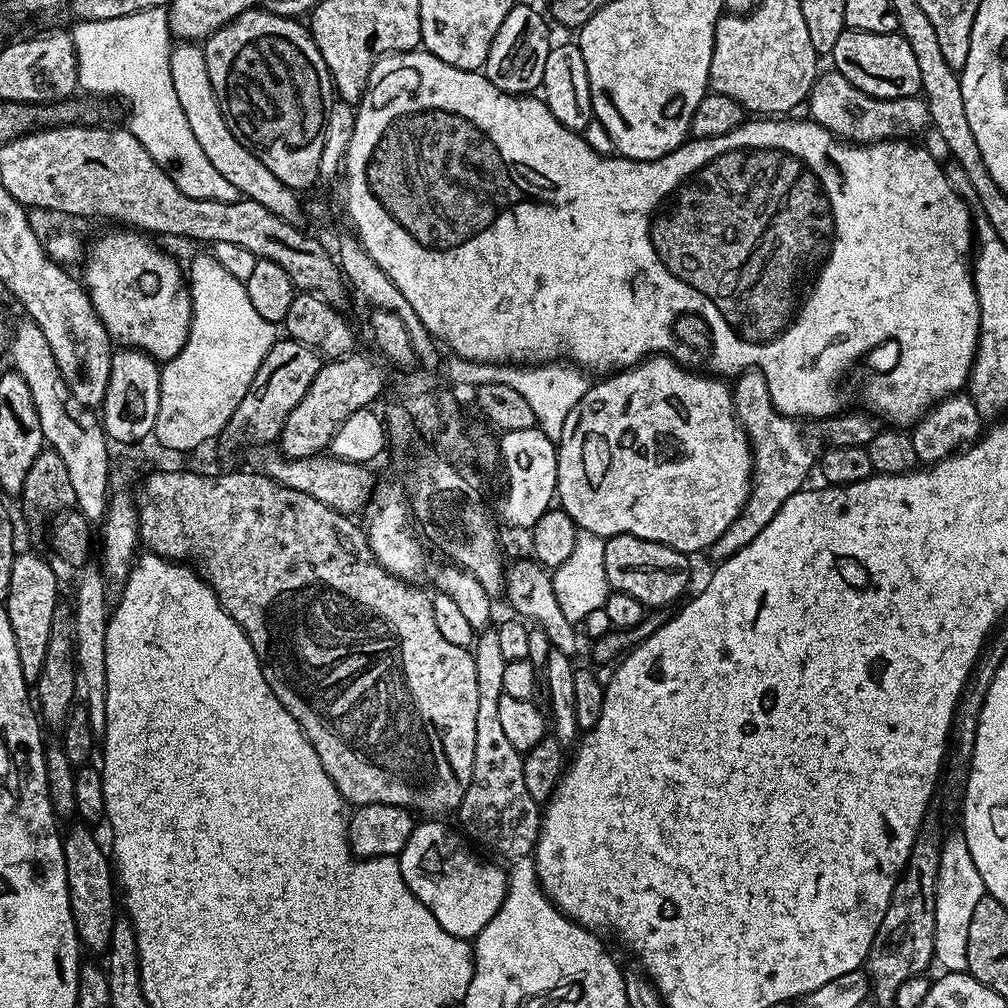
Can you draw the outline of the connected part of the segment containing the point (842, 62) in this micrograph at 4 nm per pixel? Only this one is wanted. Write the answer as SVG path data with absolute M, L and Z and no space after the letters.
M846 30L838 38L830 53L830 60L831 67L843 74L854 86L858 86L858 90L879 100L897 100L915 96L921 91L922 74L918 71L914 50L910 50L910 42L906 42L899 31L870 34Z

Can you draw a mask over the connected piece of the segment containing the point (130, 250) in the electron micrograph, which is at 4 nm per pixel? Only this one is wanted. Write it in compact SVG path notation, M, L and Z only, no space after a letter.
M136 230L116 231L120 232L108 232L98 237L87 249L82 283L88 290L90 302L117 345L137 348L157 362L174 359L182 350L191 328L192 300L185 273L181 265L179 268L162 249L152 245L147 235Z

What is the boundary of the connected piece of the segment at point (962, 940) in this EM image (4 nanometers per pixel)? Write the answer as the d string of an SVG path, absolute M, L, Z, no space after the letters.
M956 834L940 845L940 865L938 866L938 886L936 887L936 905L934 906L934 960L941 964L944 972L966 972L966 942L970 934L970 918L974 914L974 906L985 895L982 874L978 874L978 866L974 866L974 858L970 855L970 846L966 846L963 834Z

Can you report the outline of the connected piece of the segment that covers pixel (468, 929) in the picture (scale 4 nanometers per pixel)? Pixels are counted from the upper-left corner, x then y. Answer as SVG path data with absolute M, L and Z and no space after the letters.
M432 822L428 836L413 834L398 857L402 878L406 886L438 918L438 926L446 934L454 934L460 940L471 941L494 918L498 906L506 898L508 873L499 863L484 864L471 852L459 831L451 832L444 822Z

